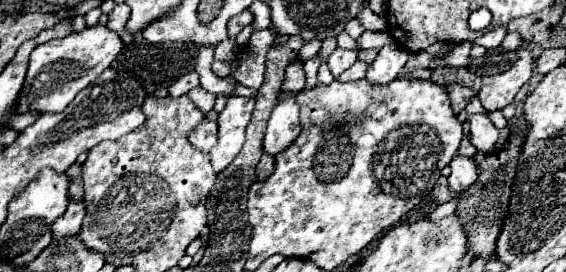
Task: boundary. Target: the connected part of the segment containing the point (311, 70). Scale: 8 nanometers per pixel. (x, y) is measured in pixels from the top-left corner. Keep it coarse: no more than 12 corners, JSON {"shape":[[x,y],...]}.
{"shape":[[318,55],[304,63],[306,89],[318,83]]}

